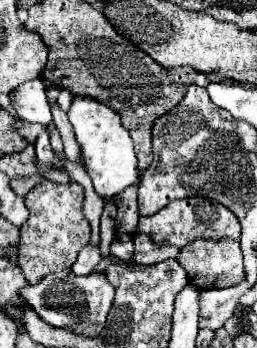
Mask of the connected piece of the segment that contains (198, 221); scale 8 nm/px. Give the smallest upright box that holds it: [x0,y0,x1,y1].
[137,198,241,248]

